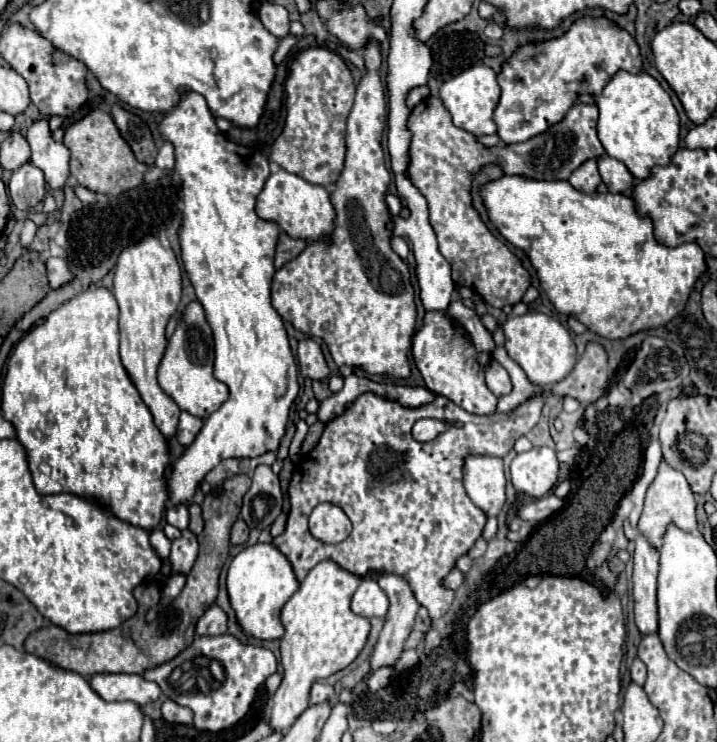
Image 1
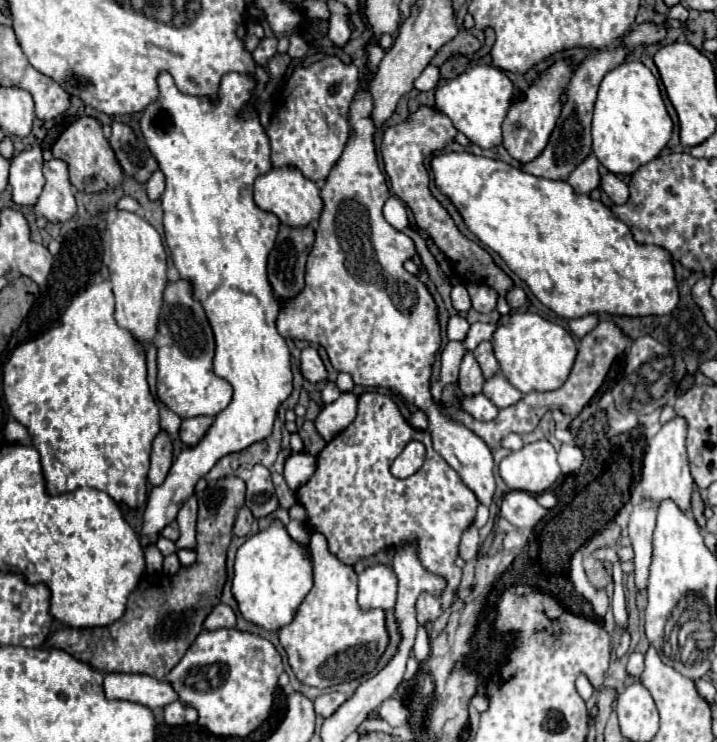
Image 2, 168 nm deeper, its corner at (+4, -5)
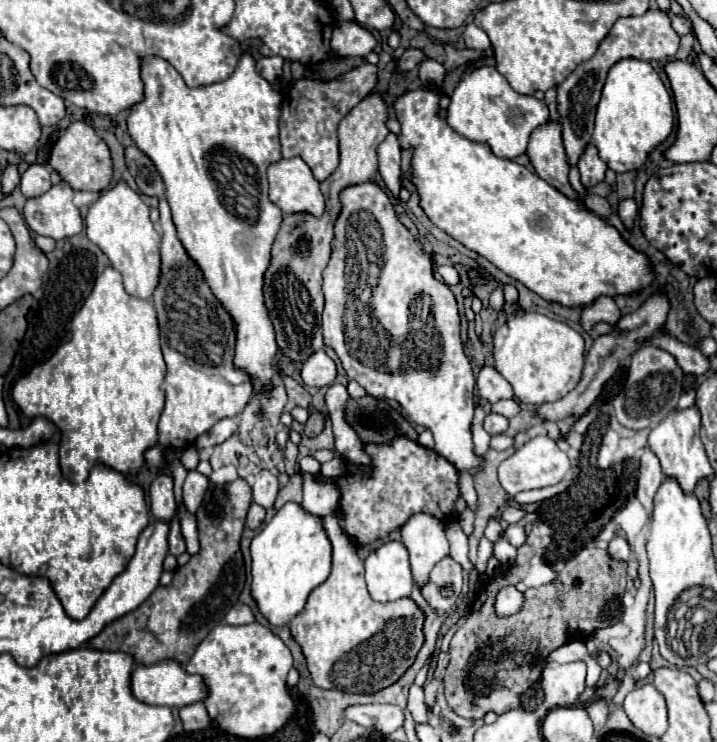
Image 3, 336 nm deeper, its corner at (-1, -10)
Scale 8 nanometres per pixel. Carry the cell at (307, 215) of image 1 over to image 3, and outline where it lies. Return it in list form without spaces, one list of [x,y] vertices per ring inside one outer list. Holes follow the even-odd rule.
[[[290,157],[290,159],[280,159],[268,167],[268,183],[270,183],[270,199],[286,213],[312,213],[312,215],[322,215],[324,211],[324,197],[320,193],[320,183],[314,179],[310,167],[300,159],[300,157]]]

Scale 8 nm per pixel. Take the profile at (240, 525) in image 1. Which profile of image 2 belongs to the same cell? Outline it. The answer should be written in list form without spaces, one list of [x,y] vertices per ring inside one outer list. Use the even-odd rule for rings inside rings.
[[[243,506],[243,508],[239,510],[239,514],[237,514],[235,524],[233,524],[233,534],[239,536],[239,538],[245,538],[245,536],[249,534],[249,530],[251,530],[251,522],[253,522],[253,516],[251,516],[251,512]]]

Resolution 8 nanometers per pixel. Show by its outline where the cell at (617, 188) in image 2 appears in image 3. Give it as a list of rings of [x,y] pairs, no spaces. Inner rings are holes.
[[[624,199],[620,205],[618,205],[618,215],[624,223],[626,229],[632,229],[634,227],[634,221],[636,221],[636,213],[638,213],[638,207],[634,203],[634,199]]]

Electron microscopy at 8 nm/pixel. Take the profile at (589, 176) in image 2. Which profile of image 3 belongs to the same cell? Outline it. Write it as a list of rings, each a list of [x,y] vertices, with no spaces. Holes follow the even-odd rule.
[[[588,143],[578,159],[578,169],[580,169],[580,177],[582,177],[582,185],[584,187],[592,187],[598,185],[600,181],[604,181],[604,171],[608,169],[606,163],[598,157],[598,151],[594,147],[594,143]]]

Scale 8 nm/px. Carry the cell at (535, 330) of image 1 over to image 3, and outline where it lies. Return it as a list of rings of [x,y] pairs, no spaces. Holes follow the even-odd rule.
[[[520,313],[494,333],[494,367],[512,385],[518,403],[552,403],[566,397],[582,377],[584,337],[570,325],[542,313]]]

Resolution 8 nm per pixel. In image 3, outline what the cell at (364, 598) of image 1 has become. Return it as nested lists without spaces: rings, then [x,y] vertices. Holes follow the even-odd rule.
[[[400,539],[386,541],[374,549],[364,565],[368,591],[374,601],[396,601],[412,593],[414,577],[410,571],[410,555]]]

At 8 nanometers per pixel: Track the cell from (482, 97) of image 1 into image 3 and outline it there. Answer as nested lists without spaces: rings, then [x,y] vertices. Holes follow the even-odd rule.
[[[478,67],[470,75],[466,75],[456,91],[450,97],[448,107],[448,125],[464,135],[470,141],[488,143],[492,147],[492,153],[506,159],[516,159],[526,153],[530,133],[548,123],[548,107],[544,101],[538,101],[536,97],[516,93],[504,75],[496,71],[496,67]]]

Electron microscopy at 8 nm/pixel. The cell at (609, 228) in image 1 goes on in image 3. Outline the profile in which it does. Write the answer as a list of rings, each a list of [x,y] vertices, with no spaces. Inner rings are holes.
[[[414,89],[400,95],[392,105],[402,125],[398,135],[400,147],[414,149],[410,167],[420,207],[438,229],[460,241],[470,251],[482,255],[546,301],[556,301],[566,307],[584,307],[600,295],[614,297],[616,293],[634,293],[652,283],[654,271],[648,265],[648,257],[634,251],[612,225],[580,203],[564,197],[556,187],[528,171],[524,165],[496,157],[488,143],[476,143],[458,135],[448,127],[446,109],[440,109],[438,101],[440,95],[436,91]]]

